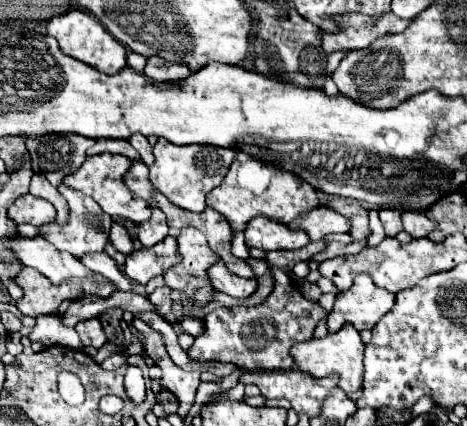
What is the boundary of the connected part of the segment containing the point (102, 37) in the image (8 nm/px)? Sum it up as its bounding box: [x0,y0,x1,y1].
[47,10,127,74]

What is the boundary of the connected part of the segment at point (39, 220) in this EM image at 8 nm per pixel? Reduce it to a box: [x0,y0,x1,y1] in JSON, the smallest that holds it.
[9,194,55,226]

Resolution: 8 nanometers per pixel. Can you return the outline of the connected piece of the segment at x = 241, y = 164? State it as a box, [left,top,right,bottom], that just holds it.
[207,152,319,230]

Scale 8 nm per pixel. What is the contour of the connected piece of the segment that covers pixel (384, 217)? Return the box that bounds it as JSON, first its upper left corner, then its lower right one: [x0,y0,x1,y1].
[379,208,403,236]

